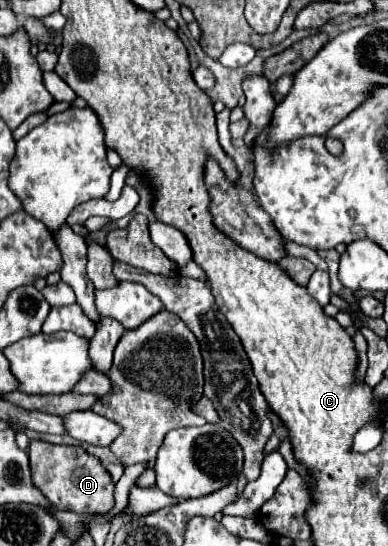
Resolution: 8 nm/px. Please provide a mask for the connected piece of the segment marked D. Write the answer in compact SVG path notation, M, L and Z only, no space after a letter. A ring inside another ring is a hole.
M31 440L27 454L31 460L33 484L53 508L75 514L99 514L113 508L115 484L111 482L109 472L103 468L99 458L91 456L81 446L57 446L43 440Z

